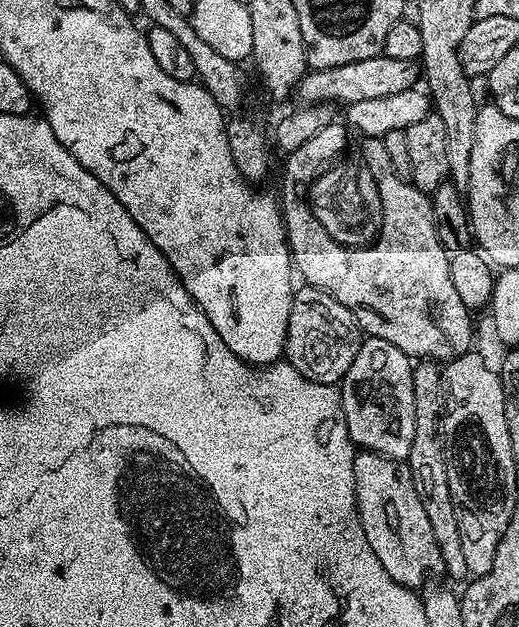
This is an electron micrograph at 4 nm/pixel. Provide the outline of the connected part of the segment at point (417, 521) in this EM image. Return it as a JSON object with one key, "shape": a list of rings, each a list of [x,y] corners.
{"shape":[[[363,449],[355,453],[354,495],[358,501],[362,530],[384,564],[385,573],[401,586],[421,587],[427,581],[426,574],[442,566],[442,556],[436,536],[432,534],[432,520],[428,520],[428,512],[424,512],[409,465],[372,450]]]}

